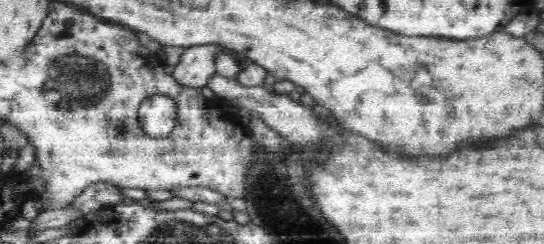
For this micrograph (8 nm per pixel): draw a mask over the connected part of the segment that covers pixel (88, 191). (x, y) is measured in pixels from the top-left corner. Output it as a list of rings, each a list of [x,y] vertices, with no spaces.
[[[108,181],[94,182],[85,188],[85,192],[77,197],[76,200],[70,202],[66,207],[74,207],[80,209],[83,216],[88,212],[102,210],[106,206],[114,206],[121,199],[126,198],[119,192],[119,187],[109,183]]]

